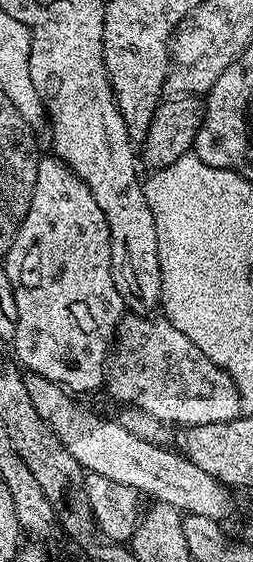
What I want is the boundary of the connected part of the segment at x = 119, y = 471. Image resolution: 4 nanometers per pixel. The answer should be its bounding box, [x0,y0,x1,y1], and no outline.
[25,374,232,520]

